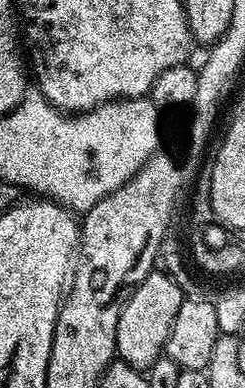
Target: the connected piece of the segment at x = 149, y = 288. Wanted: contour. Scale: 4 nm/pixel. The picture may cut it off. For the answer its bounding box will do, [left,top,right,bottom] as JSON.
[115,272,184,372]

